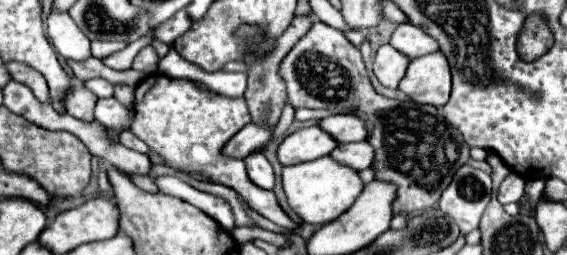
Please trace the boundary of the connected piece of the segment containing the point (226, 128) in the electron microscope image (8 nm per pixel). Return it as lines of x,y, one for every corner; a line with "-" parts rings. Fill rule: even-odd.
148,76
136,88
134,112
136,118
130,130
140,140
144,140
152,152
160,154
166,166
184,174
200,174
216,184
234,188
248,202
248,206
260,216
284,228
290,230
296,228
296,224
278,206
274,192
252,184
246,174
244,162
240,158
224,154
226,142
250,122
248,104
244,98
224,98
224,96
210,98
204,92
200,92
190,80

